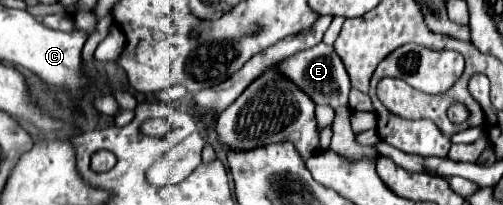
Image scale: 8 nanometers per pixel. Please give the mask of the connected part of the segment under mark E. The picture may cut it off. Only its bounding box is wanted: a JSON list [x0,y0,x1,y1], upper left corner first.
[279,44,351,108]

